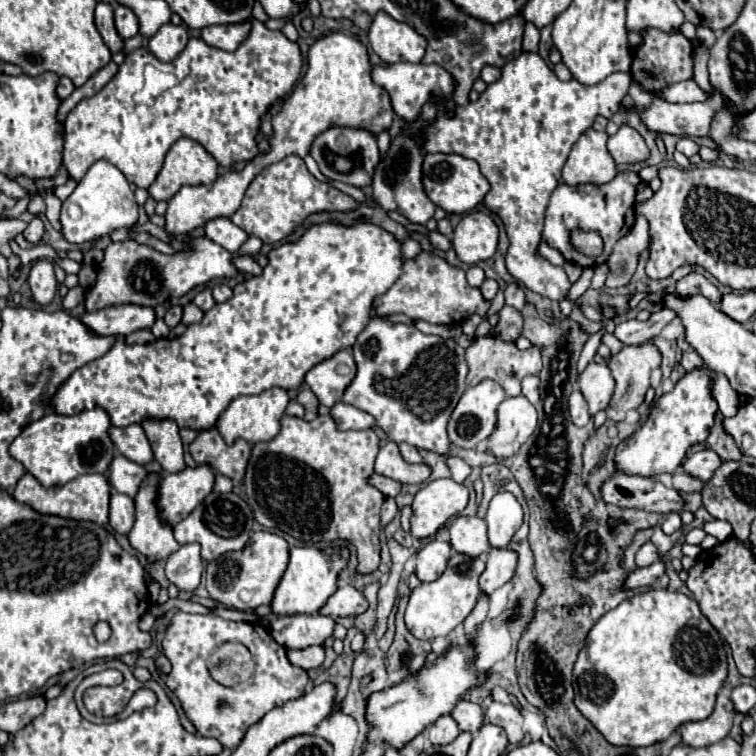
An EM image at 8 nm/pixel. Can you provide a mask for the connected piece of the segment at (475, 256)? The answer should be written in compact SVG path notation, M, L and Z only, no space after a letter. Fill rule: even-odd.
M470 212L454 230L452 246L466 264L476 264L494 256L498 246L498 226L486 212Z

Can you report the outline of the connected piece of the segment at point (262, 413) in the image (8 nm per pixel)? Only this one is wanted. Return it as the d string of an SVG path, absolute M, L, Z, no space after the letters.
M270 388L270 390L264 390L262 394L256 394L256 396L238 396L222 412L216 428L218 428L220 436L226 440L226 444L234 444L238 438L242 438L250 444L268 442L280 432L280 418L284 416L288 402L290 402L290 398L288 398L286 390L282 390L282 388Z

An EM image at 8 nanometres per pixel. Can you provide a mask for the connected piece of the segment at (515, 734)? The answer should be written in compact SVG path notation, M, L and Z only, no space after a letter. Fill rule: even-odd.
M492 702L486 710L486 720L490 724L496 724L500 728L506 730L508 740L512 744L518 744L524 738L524 730L522 730L522 714L514 704L502 704L502 702Z

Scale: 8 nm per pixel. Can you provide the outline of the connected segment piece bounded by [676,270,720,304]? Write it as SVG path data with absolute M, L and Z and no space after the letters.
M692 270L688 276L684 276L682 280L678 280L676 292L678 292L680 296L702 294L702 296L706 296L712 304L718 304L718 302L720 302L720 292L718 292L718 288L716 288L708 278L704 278L702 274L698 274L696 270Z

